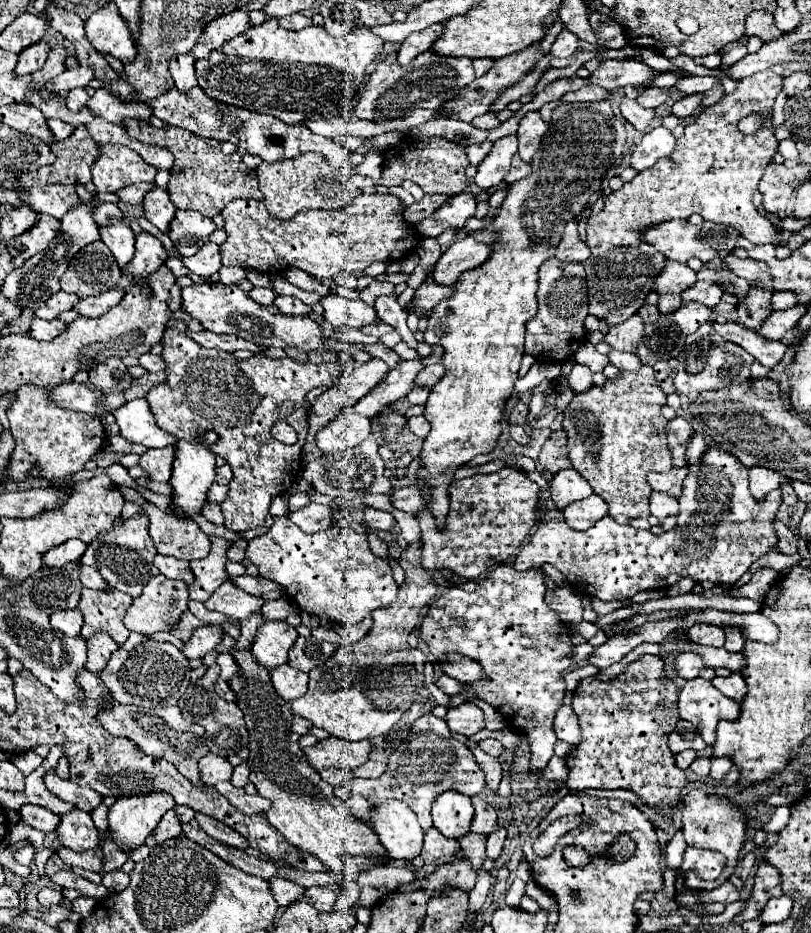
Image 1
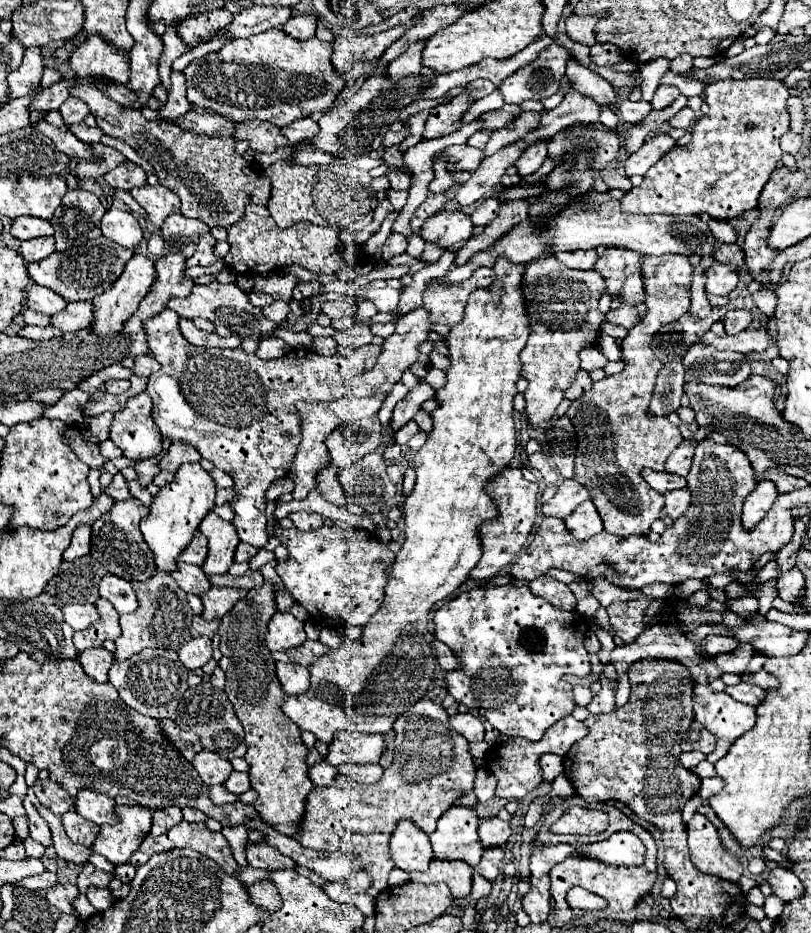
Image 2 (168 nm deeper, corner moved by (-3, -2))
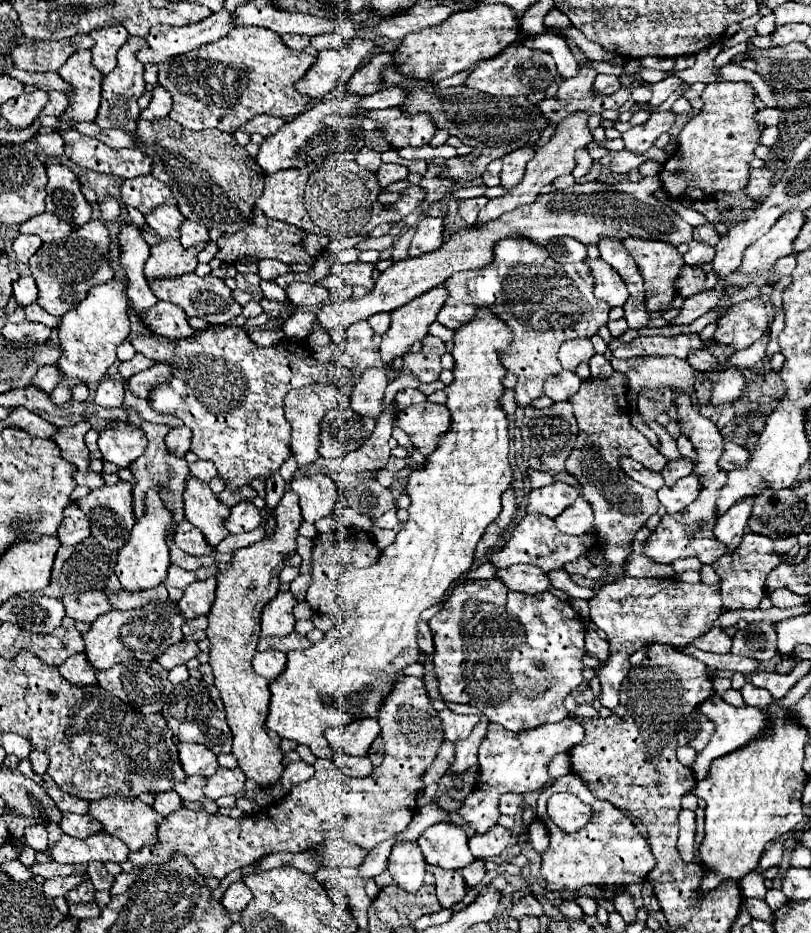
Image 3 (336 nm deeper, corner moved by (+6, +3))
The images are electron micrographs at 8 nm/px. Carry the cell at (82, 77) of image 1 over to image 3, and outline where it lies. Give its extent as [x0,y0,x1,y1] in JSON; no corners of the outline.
[2,89,48,127]

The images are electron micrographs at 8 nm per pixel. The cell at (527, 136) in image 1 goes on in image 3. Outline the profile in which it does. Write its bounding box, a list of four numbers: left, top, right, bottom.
[500,147,534,189]

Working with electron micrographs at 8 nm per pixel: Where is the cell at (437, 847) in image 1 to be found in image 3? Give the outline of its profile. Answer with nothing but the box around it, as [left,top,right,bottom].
[426,867,466,907]

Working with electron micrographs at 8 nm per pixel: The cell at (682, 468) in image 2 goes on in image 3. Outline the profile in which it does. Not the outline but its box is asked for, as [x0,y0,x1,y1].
[662,457,692,487]

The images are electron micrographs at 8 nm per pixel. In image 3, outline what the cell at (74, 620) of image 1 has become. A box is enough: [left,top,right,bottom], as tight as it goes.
[62,591,112,623]

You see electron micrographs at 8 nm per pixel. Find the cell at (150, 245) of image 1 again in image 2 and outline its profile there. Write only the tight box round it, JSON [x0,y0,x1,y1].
[89,254,155,336]

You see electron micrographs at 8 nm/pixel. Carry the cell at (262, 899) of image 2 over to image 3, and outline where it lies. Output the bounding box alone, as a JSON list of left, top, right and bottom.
[222,881,252,913]

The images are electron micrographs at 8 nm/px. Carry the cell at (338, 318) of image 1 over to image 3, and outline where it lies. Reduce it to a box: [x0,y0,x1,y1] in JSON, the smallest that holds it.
[286,281,330,307]

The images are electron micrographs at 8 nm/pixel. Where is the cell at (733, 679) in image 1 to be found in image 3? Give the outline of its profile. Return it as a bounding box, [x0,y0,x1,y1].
[740,683,774,709]

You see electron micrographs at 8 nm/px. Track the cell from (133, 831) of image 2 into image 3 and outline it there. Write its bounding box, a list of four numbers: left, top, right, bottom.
[48,831,128,865]

